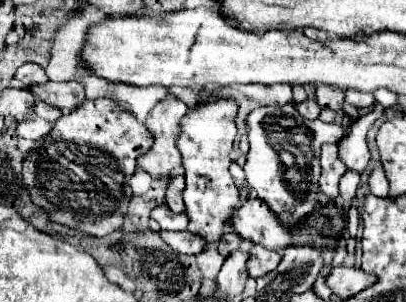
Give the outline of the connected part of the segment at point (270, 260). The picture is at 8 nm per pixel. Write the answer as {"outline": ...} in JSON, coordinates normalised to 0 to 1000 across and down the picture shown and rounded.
{"outline":[[[623,815],[618,821],[618,854],[608,868],[608,901],[618,921],[638,921],[638,914],[653,914],[663,907],[667,894],[682,887],[692,848],[672,828],[658,828],[648,815]]]}

